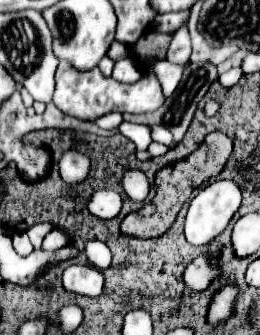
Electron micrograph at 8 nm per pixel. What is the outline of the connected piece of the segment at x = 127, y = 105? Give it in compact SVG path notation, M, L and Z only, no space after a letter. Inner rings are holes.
M146 59L143 62L149 63L143 69L145 74L137 84L119 84L113 78L107 78L101 74L99 68L91 68L87 72L75 70L69 62L59 62L59 68L55 72L55 94L53 100L59 110L63 110L69 116L75 116L79 120L97 120L103 114L109 112L133 112L133 114L145 114L145 112L155 112L157 104L165 102L163 88L153 76L152 59ZM117 86L117 88L115 88Z

